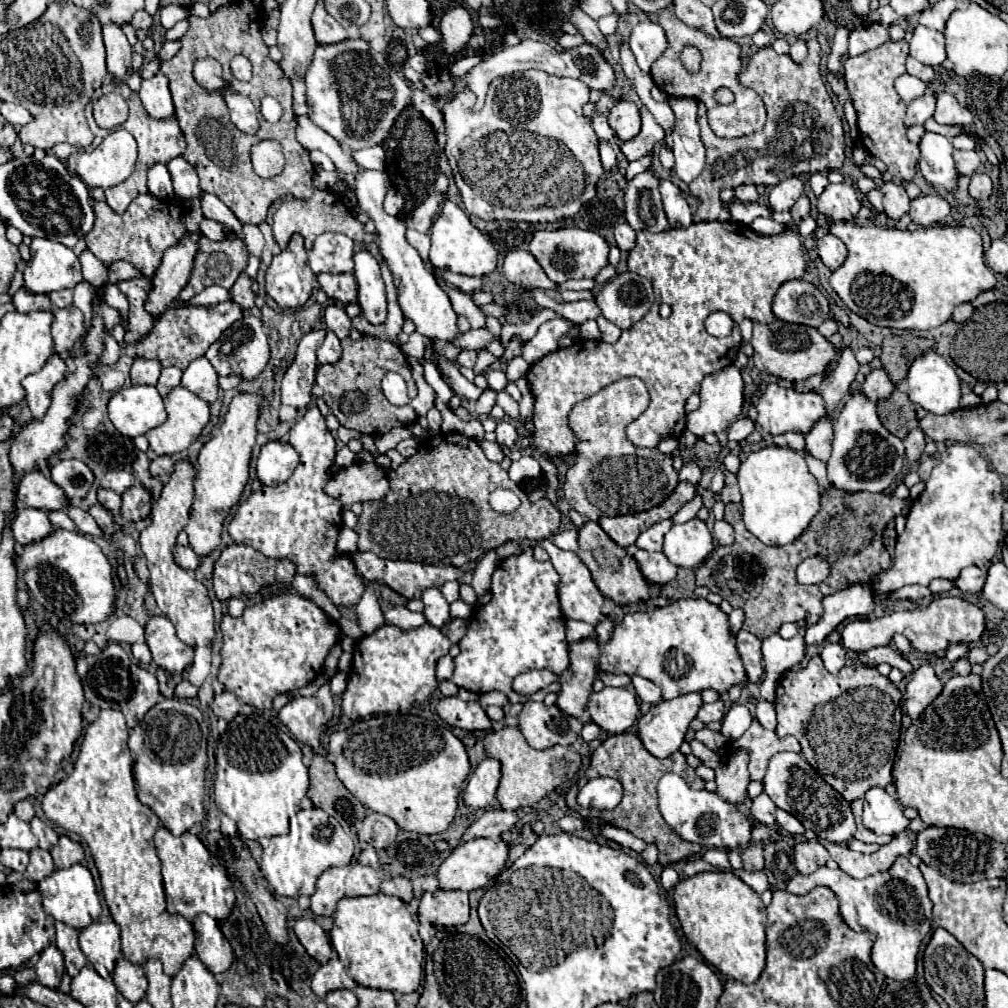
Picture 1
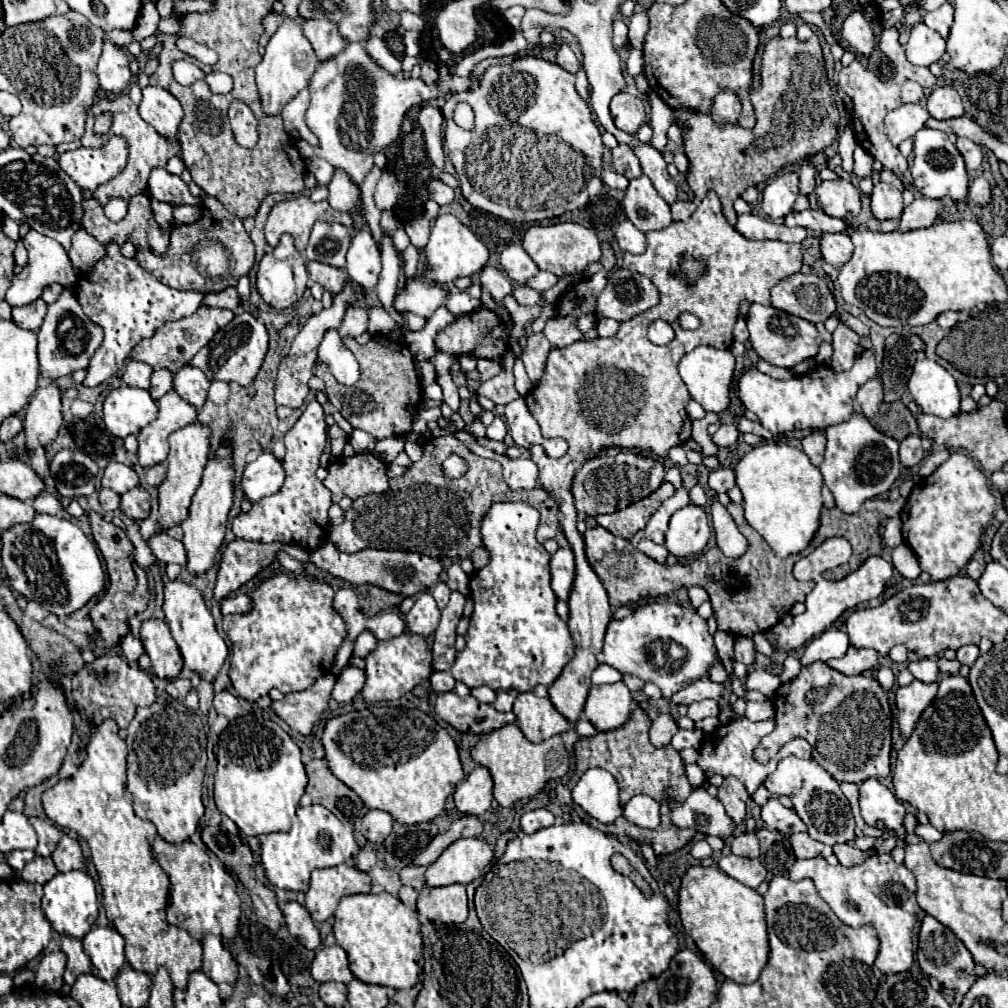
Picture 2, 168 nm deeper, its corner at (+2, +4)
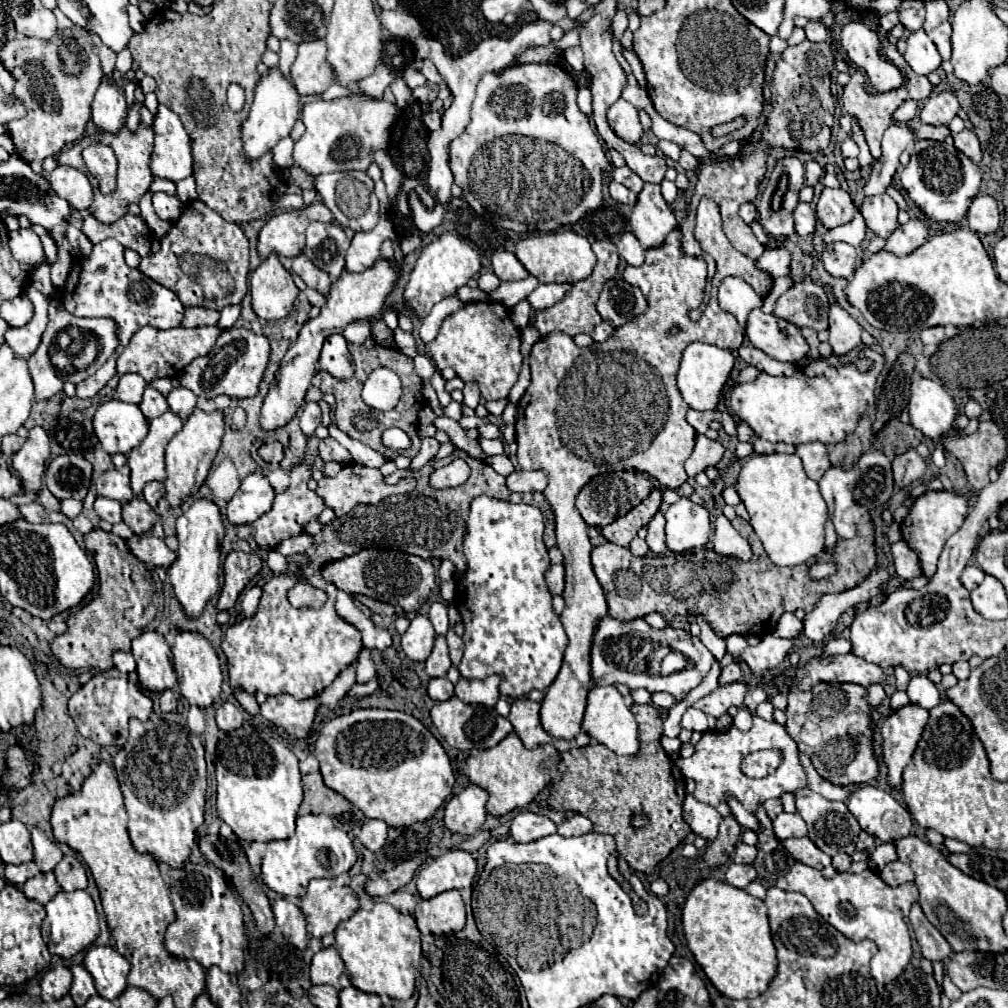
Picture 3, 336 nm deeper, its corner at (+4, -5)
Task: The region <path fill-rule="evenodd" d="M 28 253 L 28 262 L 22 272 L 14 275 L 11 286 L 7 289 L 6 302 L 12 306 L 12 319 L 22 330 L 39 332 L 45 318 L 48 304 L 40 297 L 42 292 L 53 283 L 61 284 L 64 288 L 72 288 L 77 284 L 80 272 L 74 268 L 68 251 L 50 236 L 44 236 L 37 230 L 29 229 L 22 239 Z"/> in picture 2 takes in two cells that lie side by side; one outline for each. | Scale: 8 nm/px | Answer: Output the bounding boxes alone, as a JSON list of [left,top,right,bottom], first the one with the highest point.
[[6,229,80,307],[12,297,48,333]]

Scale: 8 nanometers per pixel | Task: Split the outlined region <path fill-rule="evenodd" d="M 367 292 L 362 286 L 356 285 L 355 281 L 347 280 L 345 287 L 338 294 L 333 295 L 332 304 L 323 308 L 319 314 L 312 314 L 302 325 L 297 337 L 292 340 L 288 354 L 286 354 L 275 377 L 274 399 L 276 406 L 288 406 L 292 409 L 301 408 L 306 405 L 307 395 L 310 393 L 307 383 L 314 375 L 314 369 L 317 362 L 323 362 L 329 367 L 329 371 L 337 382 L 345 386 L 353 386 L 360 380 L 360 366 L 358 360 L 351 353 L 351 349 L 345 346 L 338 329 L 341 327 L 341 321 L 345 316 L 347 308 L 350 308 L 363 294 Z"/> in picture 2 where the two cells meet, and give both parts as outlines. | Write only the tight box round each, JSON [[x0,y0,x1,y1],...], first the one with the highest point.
[[274,279,367,409],[318,329,360,386]]

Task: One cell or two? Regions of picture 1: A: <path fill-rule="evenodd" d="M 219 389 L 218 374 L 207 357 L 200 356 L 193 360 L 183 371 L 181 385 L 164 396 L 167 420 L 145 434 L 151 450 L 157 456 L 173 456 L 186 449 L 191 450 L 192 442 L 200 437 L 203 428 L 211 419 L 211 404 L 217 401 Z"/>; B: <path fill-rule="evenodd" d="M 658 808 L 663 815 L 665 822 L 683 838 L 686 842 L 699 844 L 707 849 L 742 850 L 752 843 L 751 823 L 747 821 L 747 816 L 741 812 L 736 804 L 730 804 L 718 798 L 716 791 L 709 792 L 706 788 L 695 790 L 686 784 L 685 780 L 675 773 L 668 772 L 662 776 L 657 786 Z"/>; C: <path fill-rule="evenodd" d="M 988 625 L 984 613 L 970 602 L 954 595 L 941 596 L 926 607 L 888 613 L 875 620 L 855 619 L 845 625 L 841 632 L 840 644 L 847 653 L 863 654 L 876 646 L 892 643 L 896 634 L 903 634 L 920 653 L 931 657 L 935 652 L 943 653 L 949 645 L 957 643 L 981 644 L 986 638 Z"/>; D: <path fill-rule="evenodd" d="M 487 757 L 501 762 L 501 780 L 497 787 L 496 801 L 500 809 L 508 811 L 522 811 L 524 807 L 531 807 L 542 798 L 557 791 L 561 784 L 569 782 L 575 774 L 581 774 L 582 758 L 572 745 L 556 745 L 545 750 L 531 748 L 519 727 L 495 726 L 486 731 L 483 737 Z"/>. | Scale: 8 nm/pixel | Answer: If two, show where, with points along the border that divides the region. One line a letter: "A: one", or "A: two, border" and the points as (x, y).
A: two, border (181, 385), (196, 394), (210, 404)
B: one
C: one
D: one

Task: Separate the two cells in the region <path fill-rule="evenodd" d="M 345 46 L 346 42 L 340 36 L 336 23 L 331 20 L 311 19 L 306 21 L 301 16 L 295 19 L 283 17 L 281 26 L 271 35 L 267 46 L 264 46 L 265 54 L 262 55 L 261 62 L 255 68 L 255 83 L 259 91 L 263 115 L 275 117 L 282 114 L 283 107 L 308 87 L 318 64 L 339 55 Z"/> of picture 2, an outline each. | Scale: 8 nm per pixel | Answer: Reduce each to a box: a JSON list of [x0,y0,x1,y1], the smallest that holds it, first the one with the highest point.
[[255,17,318,117],[303,19,346,63]]

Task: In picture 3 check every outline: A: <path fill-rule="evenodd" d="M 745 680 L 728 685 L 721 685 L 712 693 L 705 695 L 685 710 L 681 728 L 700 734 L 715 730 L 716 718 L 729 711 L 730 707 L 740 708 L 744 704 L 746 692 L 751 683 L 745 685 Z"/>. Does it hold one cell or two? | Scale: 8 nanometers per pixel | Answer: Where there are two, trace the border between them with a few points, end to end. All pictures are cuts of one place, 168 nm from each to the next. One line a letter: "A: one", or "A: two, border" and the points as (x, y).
A: two, border (692, 706), (704, 712), (716, 717)

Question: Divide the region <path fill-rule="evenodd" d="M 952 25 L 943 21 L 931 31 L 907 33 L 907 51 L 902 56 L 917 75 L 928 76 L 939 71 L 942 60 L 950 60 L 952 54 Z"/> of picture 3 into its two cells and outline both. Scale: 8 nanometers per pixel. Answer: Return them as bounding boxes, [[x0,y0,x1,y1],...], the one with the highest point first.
[[928,20,952,60],[902,28,942,76]]

